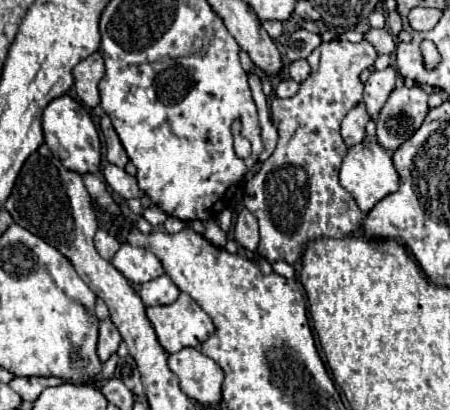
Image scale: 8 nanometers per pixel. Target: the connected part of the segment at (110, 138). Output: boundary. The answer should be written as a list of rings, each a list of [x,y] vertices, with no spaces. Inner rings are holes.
[[[108,115],[102,117],[100,129],[102,129],[104,139],[106,139],[106,149],[108,149],[106,157],[108,157],[108,161],[114,163],[114,165],[118,165],[118,167],[124,167],[128,163],[128,153],[124,151],[124,147],[120,143],[120,139],[118,139],[118,135],[116,135],[116,131],[114,131]]]

